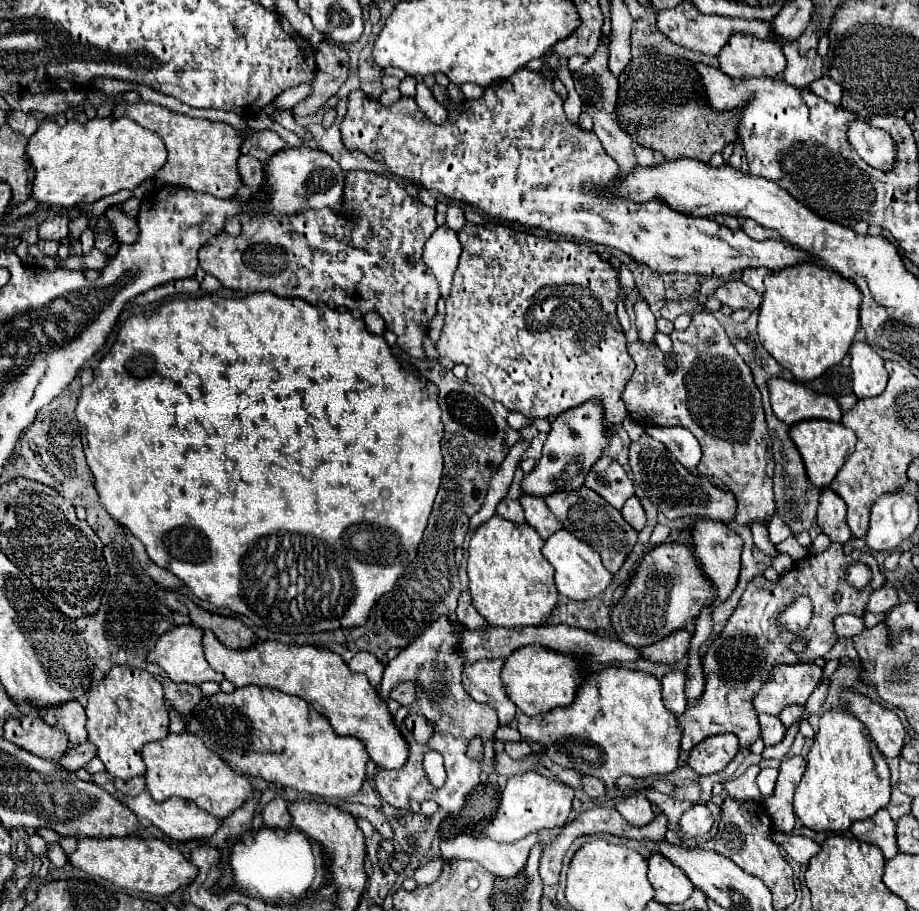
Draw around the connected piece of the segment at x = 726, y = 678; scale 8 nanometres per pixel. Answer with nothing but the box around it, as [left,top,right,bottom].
[679,544,885,752]

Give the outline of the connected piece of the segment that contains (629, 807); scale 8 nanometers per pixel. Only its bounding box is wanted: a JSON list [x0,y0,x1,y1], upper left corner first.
[617,794,655,826]

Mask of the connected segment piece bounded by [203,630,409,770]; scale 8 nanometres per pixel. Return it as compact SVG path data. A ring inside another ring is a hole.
M211 630L203 636L203 648L207 662L237 688L241 686L267 686L285 694L295 694L307 700L321 716L325 716L333 730L343 736L357 736L365 744L371 760L385 770L397 770L407 764L409 746L399 732L387 702L379 698L377 690L367 682L363 674L353 674L349 666L335 652L317 646L283 644L277 640L257 642L247 650L225 648Z

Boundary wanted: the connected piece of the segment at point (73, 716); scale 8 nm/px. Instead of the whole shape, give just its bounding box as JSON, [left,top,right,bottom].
[37,700,87,746]

